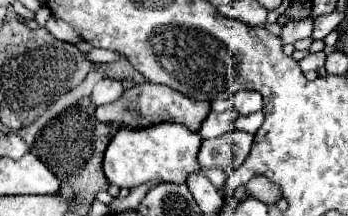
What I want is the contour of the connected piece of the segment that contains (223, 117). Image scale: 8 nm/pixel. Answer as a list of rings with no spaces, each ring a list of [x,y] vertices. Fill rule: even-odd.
[[[231,108],[231,110],[227,110],[227,112],[221,112],[221,114],[211,110],[209,116],[205,118],[201,130],[199,130],[201,138],[219,138],[219,136],[223,136],[223,134],[229,134],[229,132],[233,130],[233,122],[235,122],[237,116],[239,116],[239,114],[237,114],[235,108]]]

